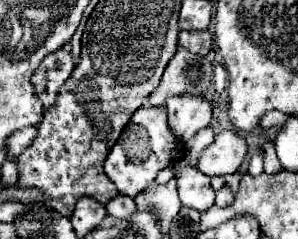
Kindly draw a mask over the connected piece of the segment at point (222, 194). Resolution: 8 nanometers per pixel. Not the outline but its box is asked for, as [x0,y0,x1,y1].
[216,185,234,207]

